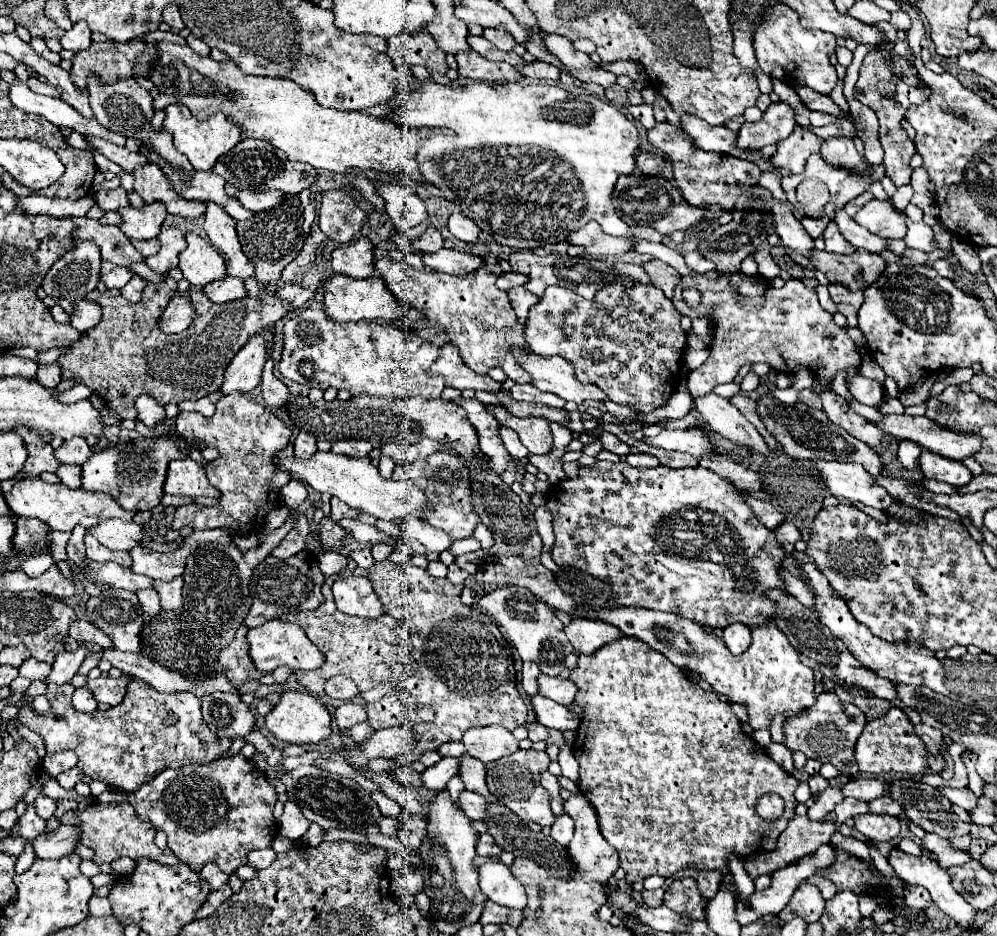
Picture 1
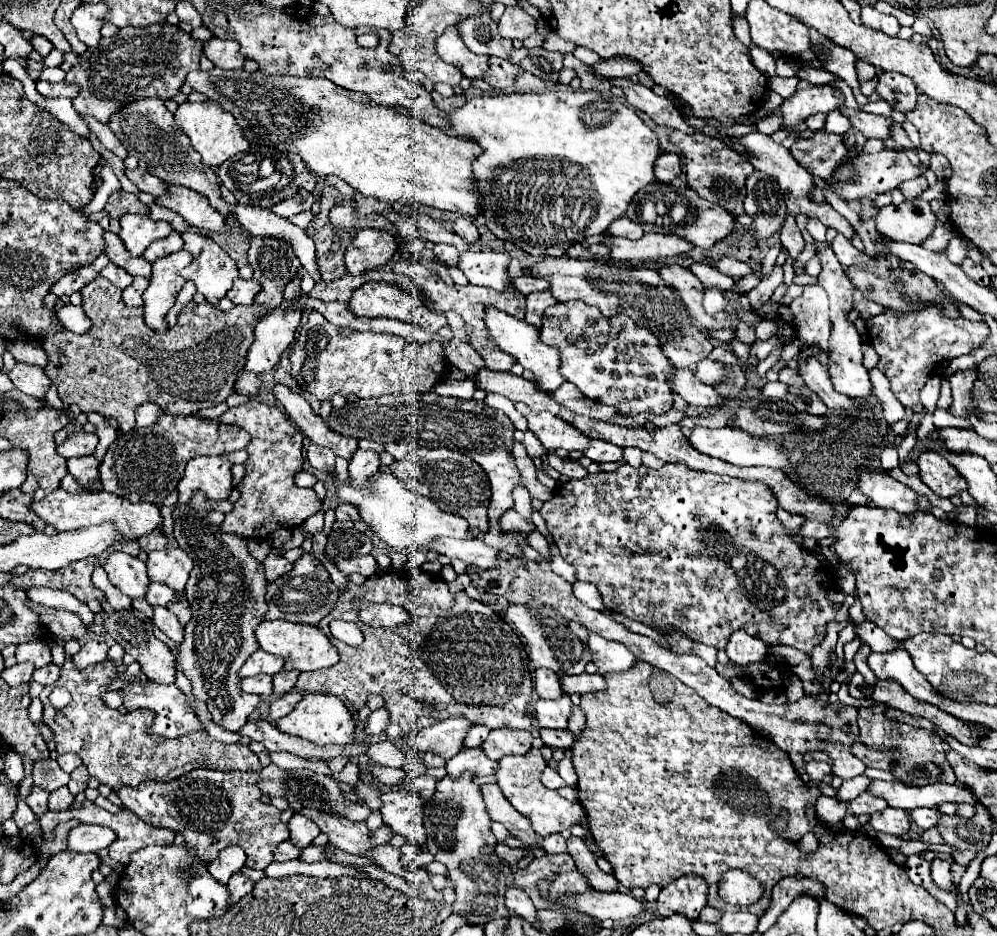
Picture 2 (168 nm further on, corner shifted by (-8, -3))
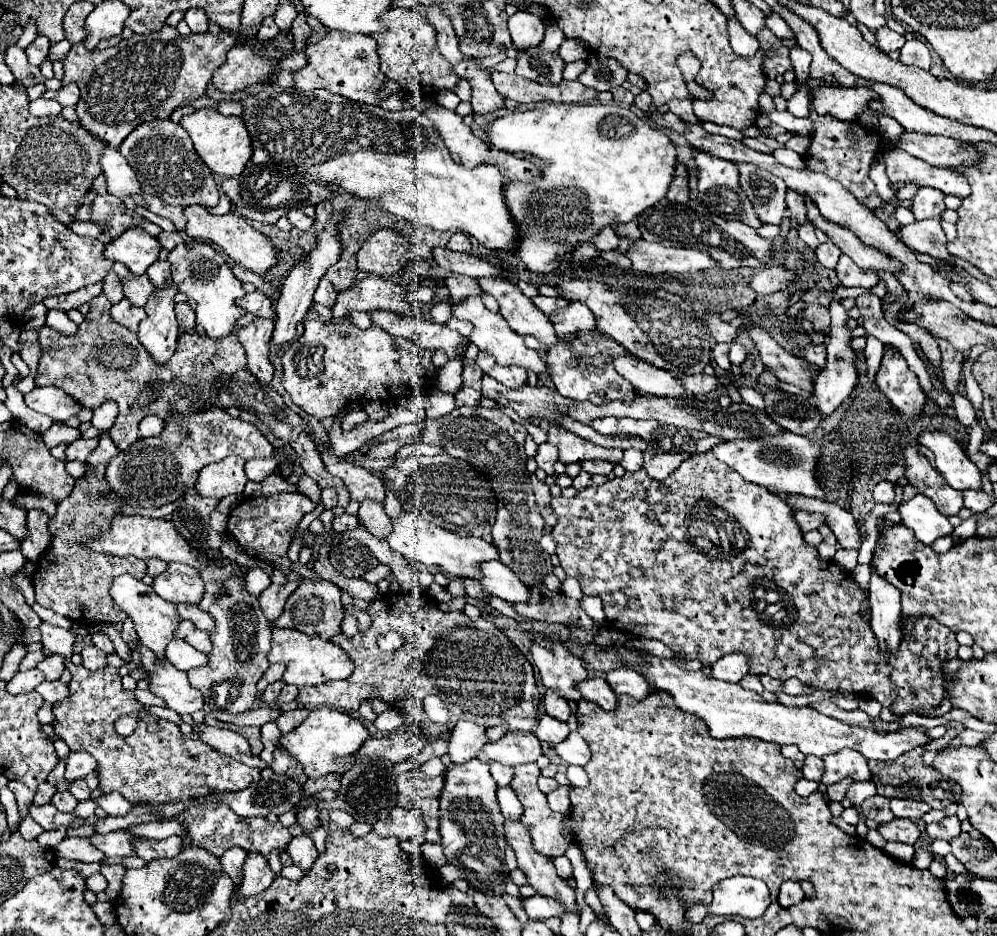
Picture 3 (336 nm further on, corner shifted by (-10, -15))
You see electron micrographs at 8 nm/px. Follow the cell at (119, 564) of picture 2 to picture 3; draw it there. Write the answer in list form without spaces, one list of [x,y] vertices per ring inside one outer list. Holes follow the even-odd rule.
[[[132,575],[116,577],[112,587],[110,587],[110,595],[116,601],[116,605],[134,621],[140,641],[148,649],[152,649],[156,655],[164,655],[164,647],[172,639],[172,635],[174,635],[174,631],[180,623],[176,607],[172,603],[164,601],[160,595],[156,595],[150,585],[144,585],[142,581],[136,581]]]

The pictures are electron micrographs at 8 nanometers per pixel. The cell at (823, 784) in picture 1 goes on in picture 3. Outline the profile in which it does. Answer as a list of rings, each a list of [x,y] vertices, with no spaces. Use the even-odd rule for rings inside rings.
[[[808,755],[806,761],[804,761],[804,765],[802,765],[802,773],[804,773],[804,779],[820,783],[822,775],[824,775],[824,763],[822,763],[822,759],[814,757],[814,755]]]

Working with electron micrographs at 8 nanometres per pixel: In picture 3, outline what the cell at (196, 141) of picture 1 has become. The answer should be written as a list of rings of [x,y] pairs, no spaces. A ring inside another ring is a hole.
[[[198,109],[182,117],[180,125],[188,131],[196,153],[216,175],[238,177],[244,171],[248,159],[252,157],[252,145],[250,145],[248,131],[244,123],[240,121],[240,117],[224,117],[216,109]]]

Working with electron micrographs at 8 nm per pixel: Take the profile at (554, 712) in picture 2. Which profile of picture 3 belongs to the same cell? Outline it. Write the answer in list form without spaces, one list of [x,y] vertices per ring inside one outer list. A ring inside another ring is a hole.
[[[542,715],[540,723],[538,723],[538,729],[536,729],[536,737],[540,741],[546,741],[546,743],[560,743],[568,737],[570,729],[568,729],[568,723],[560,721],[560,719],[554,719],[550,715]]]

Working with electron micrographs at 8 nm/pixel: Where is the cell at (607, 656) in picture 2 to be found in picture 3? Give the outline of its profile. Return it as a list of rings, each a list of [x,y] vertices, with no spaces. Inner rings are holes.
[[[618,667],[616,671],[608,671],[606,681],[618,695],[628,693],[634,699],[644,699],[648,693],[652,693],[652,687],[644,683],[644,677],[628,667]]]

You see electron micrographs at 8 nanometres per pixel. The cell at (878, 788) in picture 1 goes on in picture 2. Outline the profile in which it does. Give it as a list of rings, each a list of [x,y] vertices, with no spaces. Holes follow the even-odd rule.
[[[872,781],[868,791],[886,799],[890,807],[898,807],[898,809],[906,809],[906,811],[912,811],[916,807],[936,807],[936,805],[946,803],[946,801],[950,801],[950,803],[970,803],[970,805],[978,803],[974,799],[974,795],[970,795],[970,791],[966,791],[966,787],[944,785],[944,783],[908,787],[908,785],[902,785],[902,783],[896,783],[896,781],[894,783]]]

